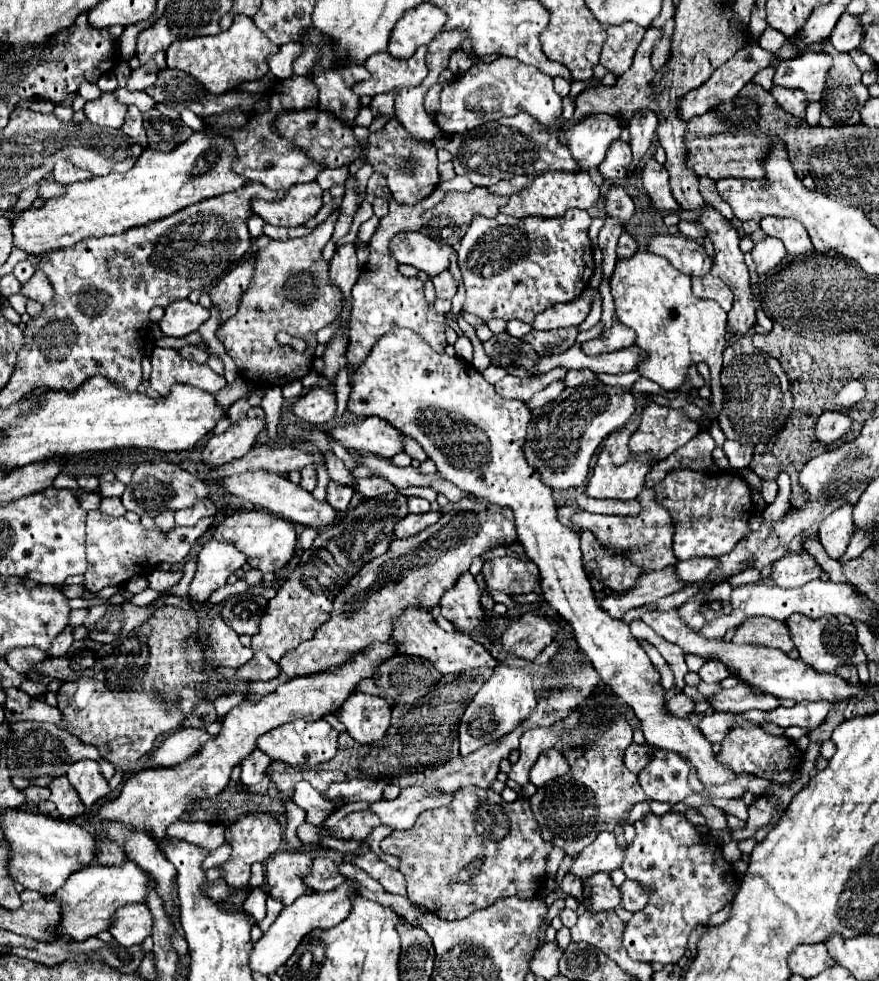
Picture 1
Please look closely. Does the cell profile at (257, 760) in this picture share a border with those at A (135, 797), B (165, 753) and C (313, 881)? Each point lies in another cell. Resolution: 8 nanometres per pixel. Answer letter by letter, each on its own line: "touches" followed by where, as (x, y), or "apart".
A: touches (248, 755)
B: apart
C: apart

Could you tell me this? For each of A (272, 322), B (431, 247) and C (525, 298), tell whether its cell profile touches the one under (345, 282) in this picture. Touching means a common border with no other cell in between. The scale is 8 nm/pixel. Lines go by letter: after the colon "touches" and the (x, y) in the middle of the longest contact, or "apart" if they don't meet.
A: touches (334, 284)
B: apart
C: apart

